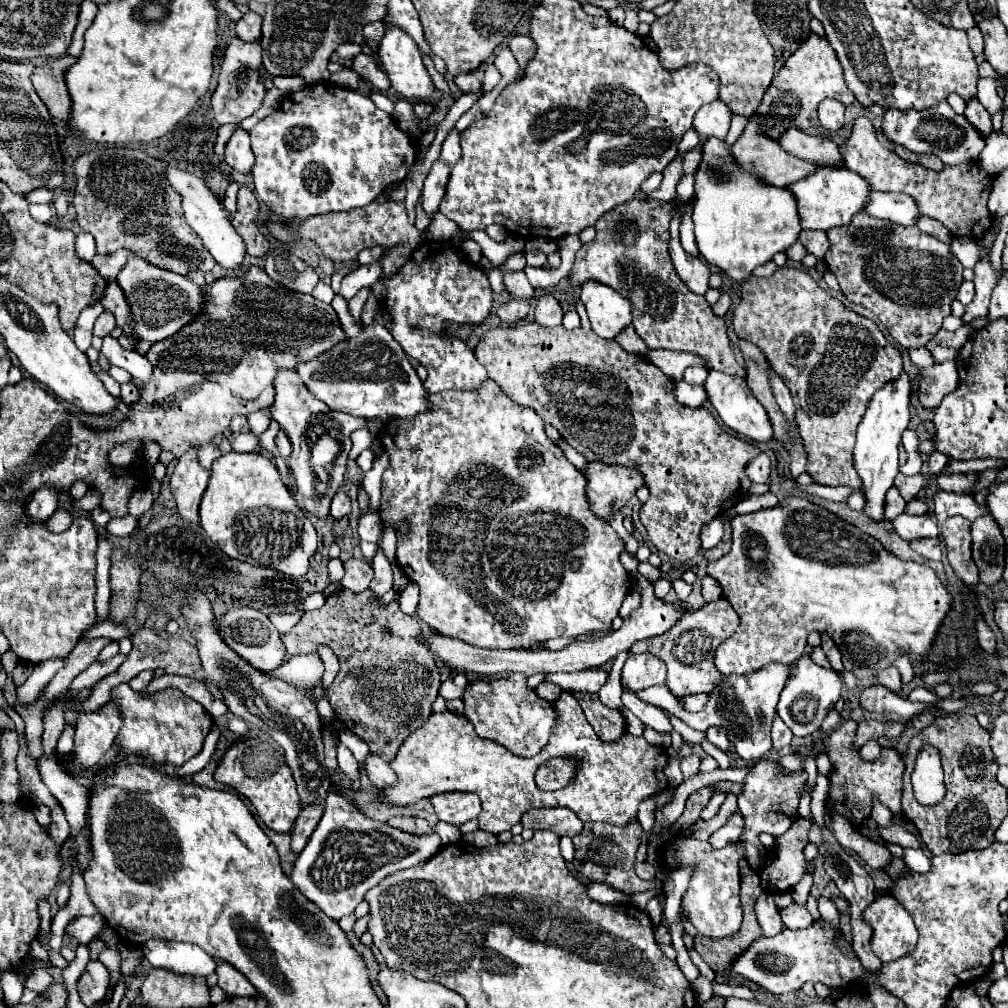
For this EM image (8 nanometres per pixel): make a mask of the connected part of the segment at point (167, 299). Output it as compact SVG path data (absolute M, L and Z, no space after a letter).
M142 257L130 259L124 269L116 277L118 285L124 289L126 299L134 313L134 335L136 339L146 339L150 343L162 341L170 335L174 335L180 327L184 327L196 313L200 313L202 305L202 291L198 285L188 281L184 275L160 269L156 265L150 265Z

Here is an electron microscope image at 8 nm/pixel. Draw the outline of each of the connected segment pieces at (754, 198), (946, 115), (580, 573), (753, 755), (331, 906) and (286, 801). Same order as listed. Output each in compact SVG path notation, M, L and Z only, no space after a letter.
M710 139L702 143L702 161L698 171L694 173L694 209L692 209L692 221L694 221L694 235L696 245L700 249L700 255L714 267L718 267L724 275L728 275L734 281L744 281L754 267L770 261L778 251L786 251L790 245L798 241L798 235L802 231L796 211L796 197L788 187L774 187L760 183L756 173L748 173L746 169L740 169L736 161L732 161L732 145L726 141Z
M940 101L940 105L934 105L932 109L922 109L922 111L888 109L884 115L882 131L890 141L900 143L914 153L938 155L944 165L976 163L982 149L986 147L982 133L970 121L966 121L964 115L954 113L954 109L948 105L948 101Z
M486 381L480 391L448 391L436 393L428 399L432 403L428 413L386 421L390 425L382 427L380 431L382 447L390 455L390 465L382 475L380 517L388 519L394 529L402 519L410 521L410 537L400 541L396 559L408 579L420 587L416 615L436 633L460 637L464 643L472 643L484 649L534 649L544 641L562 635L578 637L594 631L610 631L612 619L618 615L624 597L632 589L632 577L620 565L620 551L624 549L624 541L604 519L594 517L586 497L586 477L564 457L560 447L548 439L544 423L536 411L508 401L508 397L494 381Z
M774 663L758 669L752 675L742 675L742 677L728 675L728 677L724 677L724 683L710 693L708 705L698 713L690 713L684 709L680 705L679 699L671 693L665 683L660 687L640 690L636 695L647 703L652 703L656 707L664 707L665 710L674 713L676 717L686 721L686 725L690 725L692 729L706 731L710 725L724 727L728 731L728 739L732 741L736 753L744 761L754 763L760 757L764 757L764 753L768 753L772 749L770 727L772 727L774 713L776 713L776 703L778 703L778 697L780 697L780 691L782 691L786 679L788 679L788 667L774 665Z
M330 789L324 803L324 815L298 855L290 879L304 897L338 921L352 913L364 899L366 891L376 887L384 877L388 877L388 873L418 865L418 861L438 853L440 847L442 843L436 833L418 837L386 823L378 823L366 817L344 793Z
M244 737L236 745L230 745L214 773L214 779L246 797L260 815L260 819L276 833L288 833L292 829L300 813L300 799L296 793L292 771L284 761L284 751L274 741L260 737Z

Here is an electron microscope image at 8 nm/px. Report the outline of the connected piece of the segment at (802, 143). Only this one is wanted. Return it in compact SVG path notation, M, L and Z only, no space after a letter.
M788 127L784 131L784 137L780 137L780 147L788 151L790 155L796 155L800 159L818 163L818 165L832 165L840 167L840 153L838 143L828 137L808 135L800 131L798 127Z

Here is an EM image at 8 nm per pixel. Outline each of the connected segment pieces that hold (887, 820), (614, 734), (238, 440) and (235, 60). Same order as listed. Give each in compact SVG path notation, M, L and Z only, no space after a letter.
M874 805L874 809L872 809L872 815L870 815L874 821L876 821L876 825L880 825L880 827L890 827L892 825L892 821L894 821L894 813L888 809L888 807L884 807L884 805Z
M574 693L574 695L580 701L584 713L588 715L588 721L592 723L600 739L614 741L622 735L622 731L626 729L626 723L624 723L624 717L620 717L620 711L604 707L598 695L592 695L592 693Z
M236 433L230 437L234 451L254 451L260 445L260 437L254 433Z
M234 37L232 43L226 49L224 61L222 61L222 69L218 75L218 87L212 93L212 109L214 109L214 117L220 125L226 123L240 123L242 119L254 115L266 95L264 89L264 81L260 75L260 67L262 67L262 45L260 41L244 41L240 37Z

